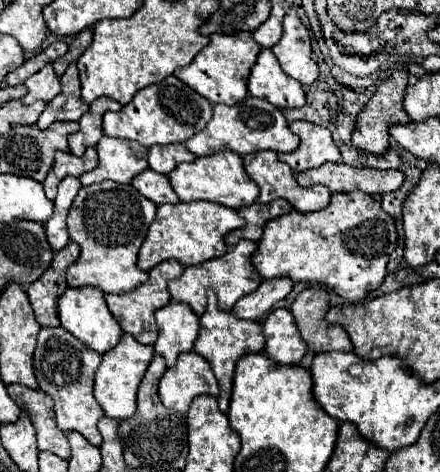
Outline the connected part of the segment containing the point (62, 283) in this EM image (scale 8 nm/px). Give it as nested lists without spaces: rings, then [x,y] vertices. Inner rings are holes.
[[[70,242],[66,248],[54,254],[54,260],[50,268],[28,286],[28,298],[36,316],[36,322],[40,326],[60,326],[58,322],[58,298],[66,290],[66,268],[76,262],[80,256],[80,246],[76,242]]]

